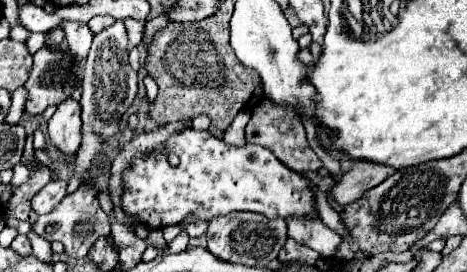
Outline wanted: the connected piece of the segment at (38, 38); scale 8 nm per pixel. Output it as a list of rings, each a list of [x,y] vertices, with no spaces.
[[[44,31],[44,33],[34,33],[34,35],[30,35],[30,39],[26,41],[26,45],[28,45],[30,53],[34,53],[34,51],[42,49],[42,47],[44,47],[44,43],[46,43],[46,39],[48,39],[48,33],[46,33],[46,31]]]

